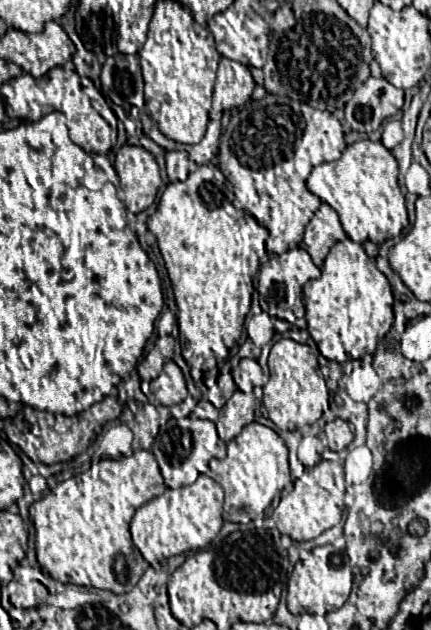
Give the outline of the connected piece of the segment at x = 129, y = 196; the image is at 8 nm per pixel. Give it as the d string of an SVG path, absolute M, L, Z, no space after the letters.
M122 146L116 152L114 168L120 178L124 206L134 214L146 210L162 182L154 156L142 146Z

